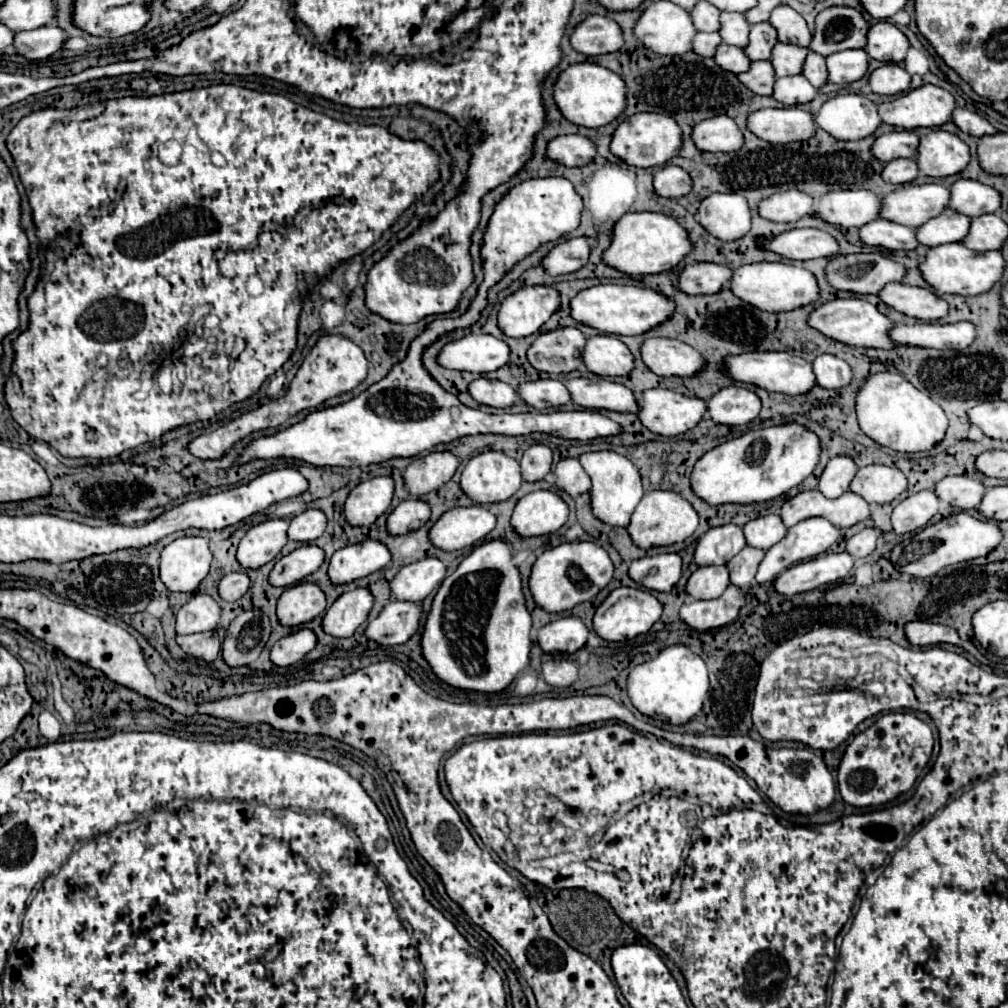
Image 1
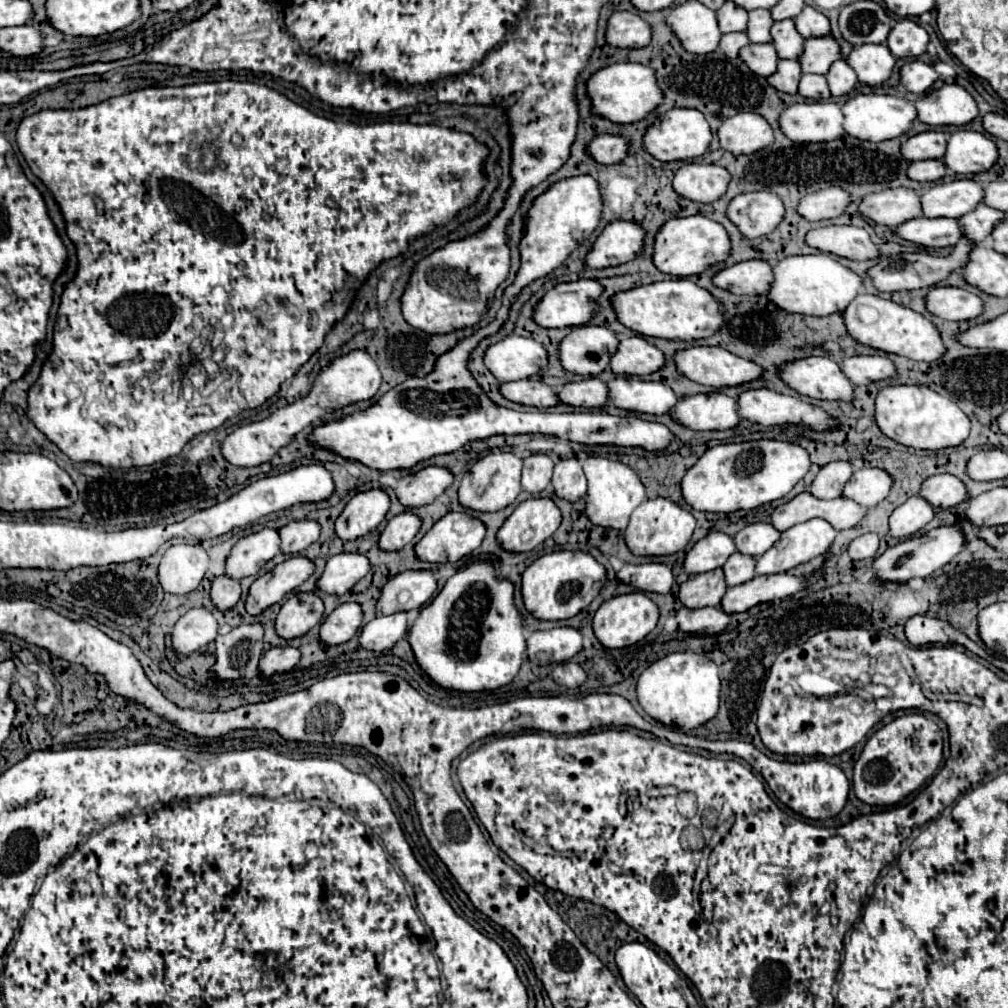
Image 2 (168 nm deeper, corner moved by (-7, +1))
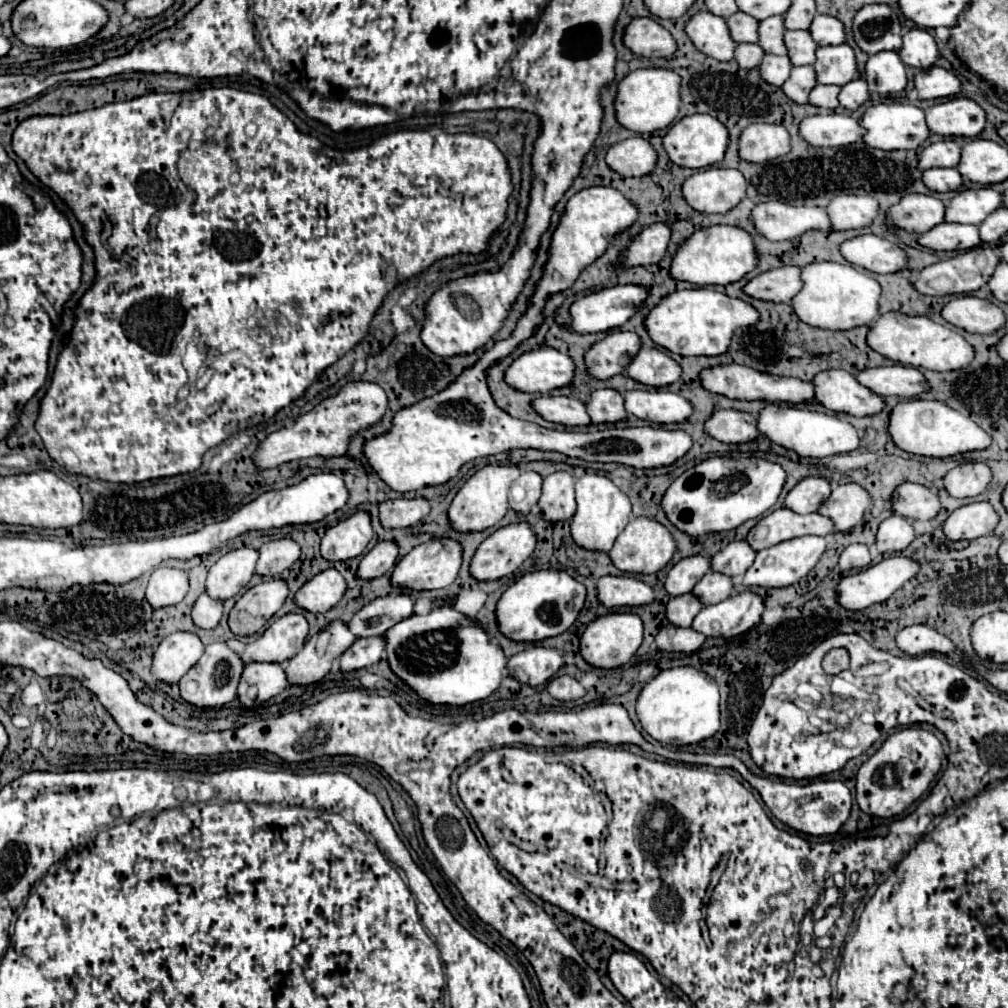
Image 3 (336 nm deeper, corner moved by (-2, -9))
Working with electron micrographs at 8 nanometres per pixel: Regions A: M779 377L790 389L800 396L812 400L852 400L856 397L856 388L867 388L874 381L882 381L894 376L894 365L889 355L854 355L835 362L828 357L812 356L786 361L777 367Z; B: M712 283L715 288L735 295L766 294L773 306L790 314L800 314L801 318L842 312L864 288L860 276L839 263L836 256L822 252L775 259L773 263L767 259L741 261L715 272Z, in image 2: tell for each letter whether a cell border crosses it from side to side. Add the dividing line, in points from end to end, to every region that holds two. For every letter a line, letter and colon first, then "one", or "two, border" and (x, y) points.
A: two, border (838, 362), (837, 364), (842, 374), (856, 387)
B: two, border (771, 263), (773, 279), (768, 285), (766, 293)

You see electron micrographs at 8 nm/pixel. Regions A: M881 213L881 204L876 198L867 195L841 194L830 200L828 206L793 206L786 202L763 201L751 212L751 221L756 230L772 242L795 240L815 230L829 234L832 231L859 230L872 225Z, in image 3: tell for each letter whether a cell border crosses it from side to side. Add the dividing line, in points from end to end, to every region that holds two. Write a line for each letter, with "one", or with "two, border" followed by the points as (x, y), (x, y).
A: two, border (825, 206), (824, 209), (828, 213), (832, 227), (835, 230)

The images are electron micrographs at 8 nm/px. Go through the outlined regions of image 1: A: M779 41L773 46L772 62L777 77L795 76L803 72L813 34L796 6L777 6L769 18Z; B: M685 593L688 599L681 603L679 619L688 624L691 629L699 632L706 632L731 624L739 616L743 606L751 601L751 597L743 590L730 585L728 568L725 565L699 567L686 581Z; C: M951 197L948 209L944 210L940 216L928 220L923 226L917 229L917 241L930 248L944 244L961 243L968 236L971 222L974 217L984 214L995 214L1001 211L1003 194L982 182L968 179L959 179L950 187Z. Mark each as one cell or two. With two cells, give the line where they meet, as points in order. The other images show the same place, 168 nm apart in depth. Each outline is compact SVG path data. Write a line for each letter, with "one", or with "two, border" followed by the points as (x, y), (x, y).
A: two, border (778, 41), (793, 44), (808, 47)
B: two, border (729, 584), (718, 597), (688, 598)
C: two, border (948, 207), (965, 213), (972, 219)

